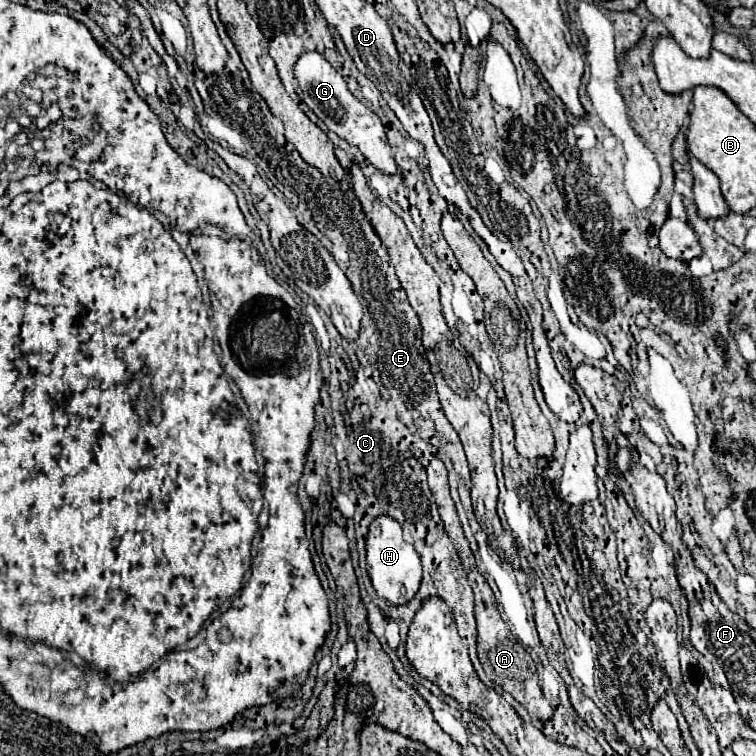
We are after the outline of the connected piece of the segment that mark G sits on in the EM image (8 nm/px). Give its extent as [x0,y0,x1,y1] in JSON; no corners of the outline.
[295,52,397,174]

